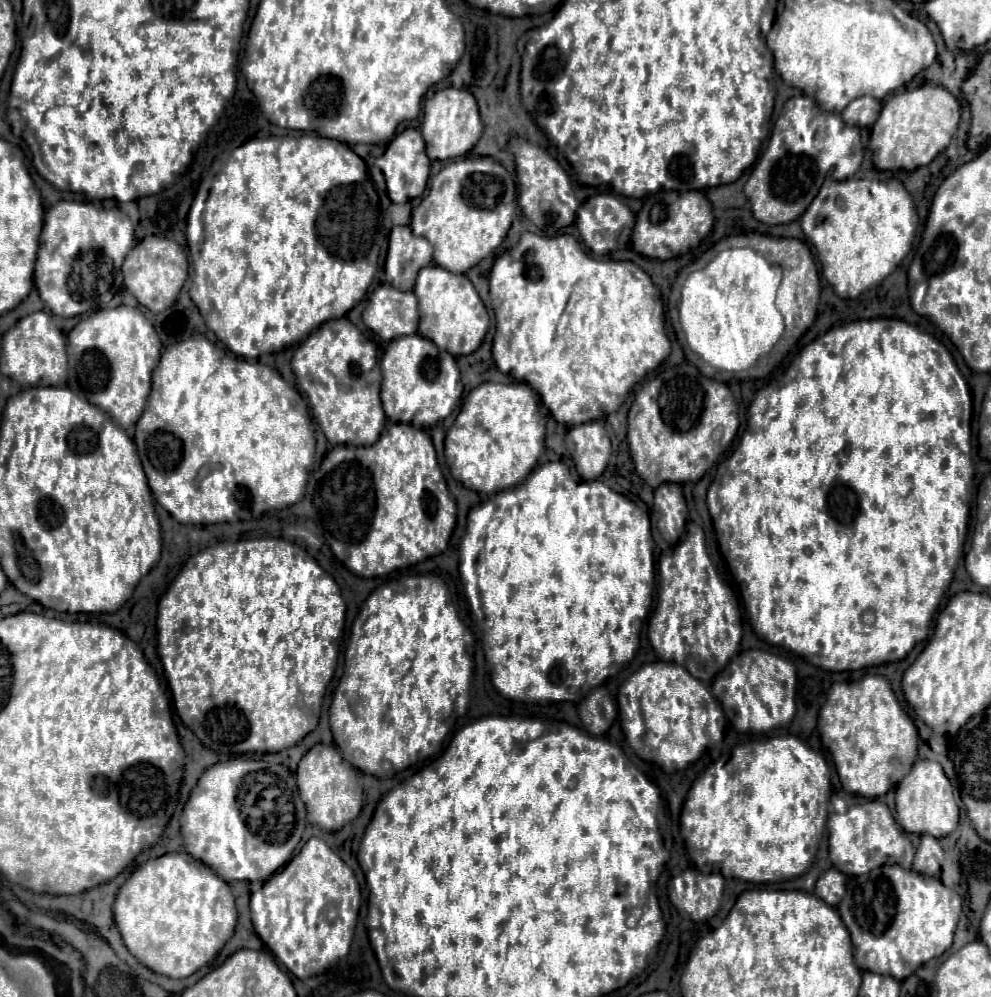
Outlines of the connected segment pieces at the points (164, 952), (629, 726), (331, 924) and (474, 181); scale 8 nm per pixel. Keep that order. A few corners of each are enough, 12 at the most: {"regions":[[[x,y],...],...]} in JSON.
{"regions":[[[185,852],[139,866],[113,916],[129,952],[187,978],[237,924]],[[679,664],[620,688],[622,729],[665,772],[726,734],[710,689]],[[321,838],[251,882],[253,928],[303,980],[347,956],[361,890]],[[447,164],[413,208],[433,262],[465,274],[505,238],[515,182]]]}

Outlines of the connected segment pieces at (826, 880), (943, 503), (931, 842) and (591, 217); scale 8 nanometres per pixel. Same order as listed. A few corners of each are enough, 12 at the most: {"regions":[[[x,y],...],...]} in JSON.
{"regions":[[[835,868],[819,876],[815,894],[837,906],[845,894],[845,874]],[[897,318],[757,392],[706,501],[761,640],[903,660],[963,555],[969,386]],[[931,836],[921,838],[913,870],[939,876],[939,846]],[[613,193],[577,210],[577,228],[593,254],[629,244],[635,214]]]}

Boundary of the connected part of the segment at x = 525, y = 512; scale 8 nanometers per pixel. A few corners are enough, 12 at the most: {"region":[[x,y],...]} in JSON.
{"region":[[561,462],[459,548],[495,688],[577,702],[635,656],[651,524]]}

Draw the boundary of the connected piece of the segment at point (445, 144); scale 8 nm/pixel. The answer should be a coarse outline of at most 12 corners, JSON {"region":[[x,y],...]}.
{"region":[[469,90],[425,100],[421,134],[431,160],[465,156],[483,124]]}

